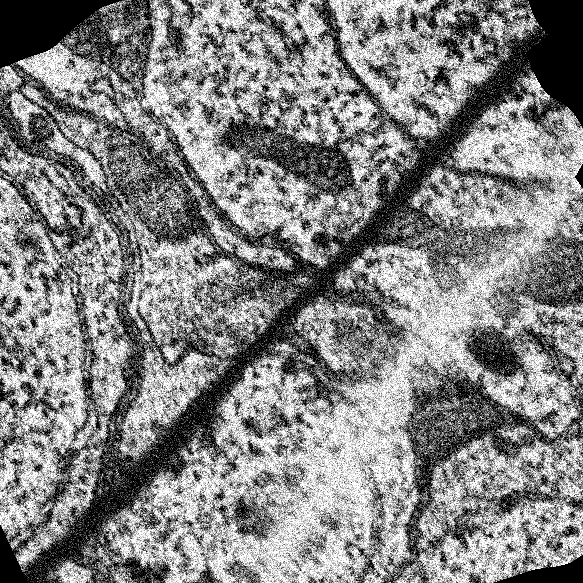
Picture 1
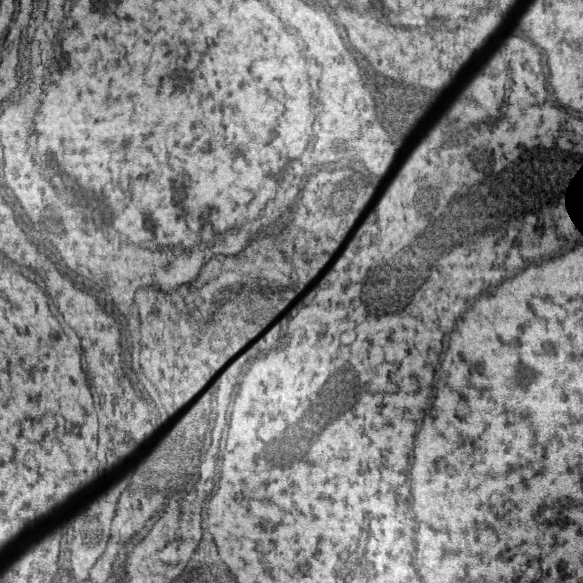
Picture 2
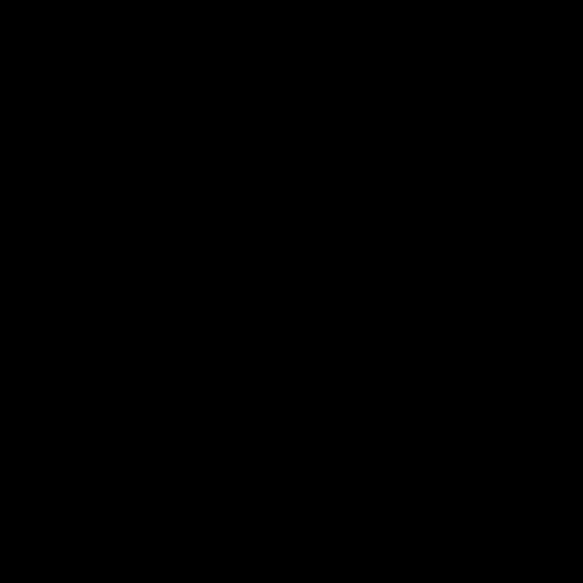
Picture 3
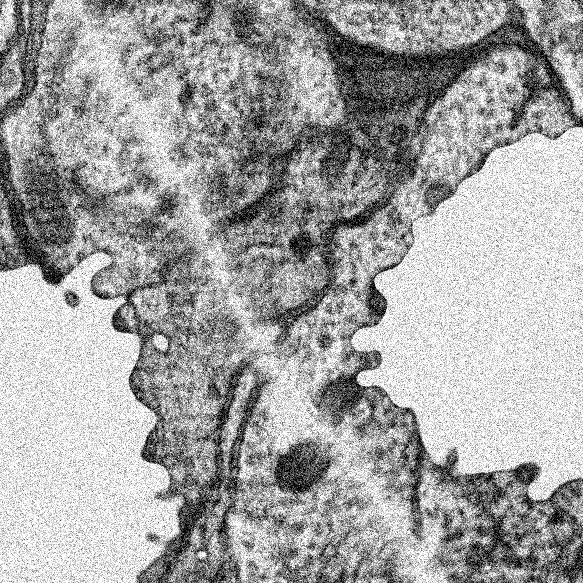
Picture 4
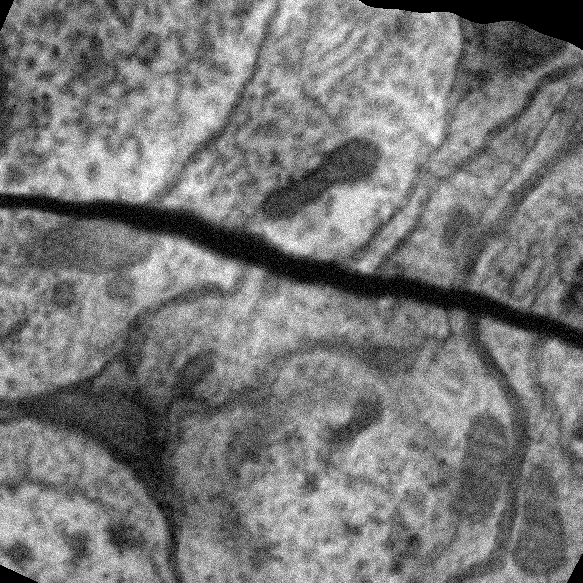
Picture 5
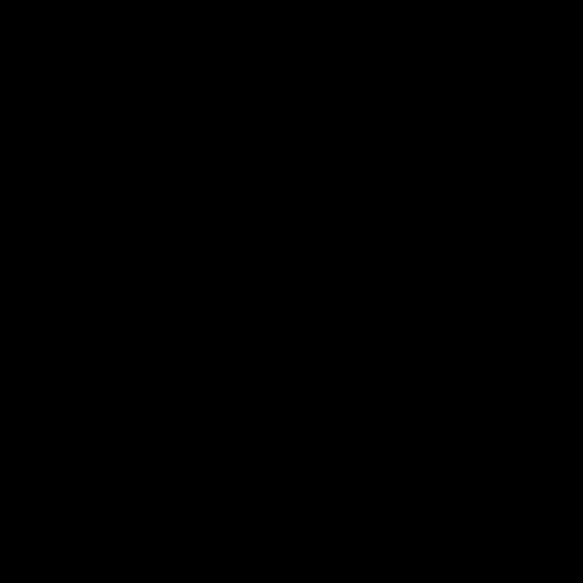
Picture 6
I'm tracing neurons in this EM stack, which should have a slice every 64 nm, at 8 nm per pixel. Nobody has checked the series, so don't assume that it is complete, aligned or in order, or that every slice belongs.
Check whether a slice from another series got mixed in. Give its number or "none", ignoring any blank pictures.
none

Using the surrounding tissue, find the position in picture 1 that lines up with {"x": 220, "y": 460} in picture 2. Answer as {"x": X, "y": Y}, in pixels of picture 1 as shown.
{"x": 180, "y": 153}

